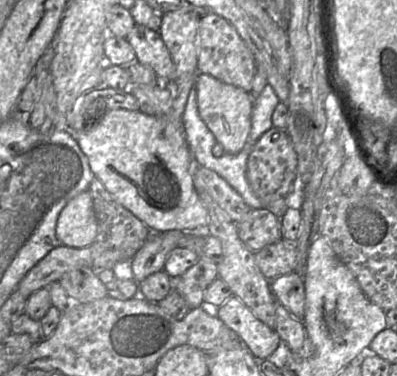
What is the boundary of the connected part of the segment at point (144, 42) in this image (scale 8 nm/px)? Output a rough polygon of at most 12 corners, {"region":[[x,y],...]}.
{"region":[[135,24],[126,37],[136,59],[171,84],[175,66],[159,31]]}

